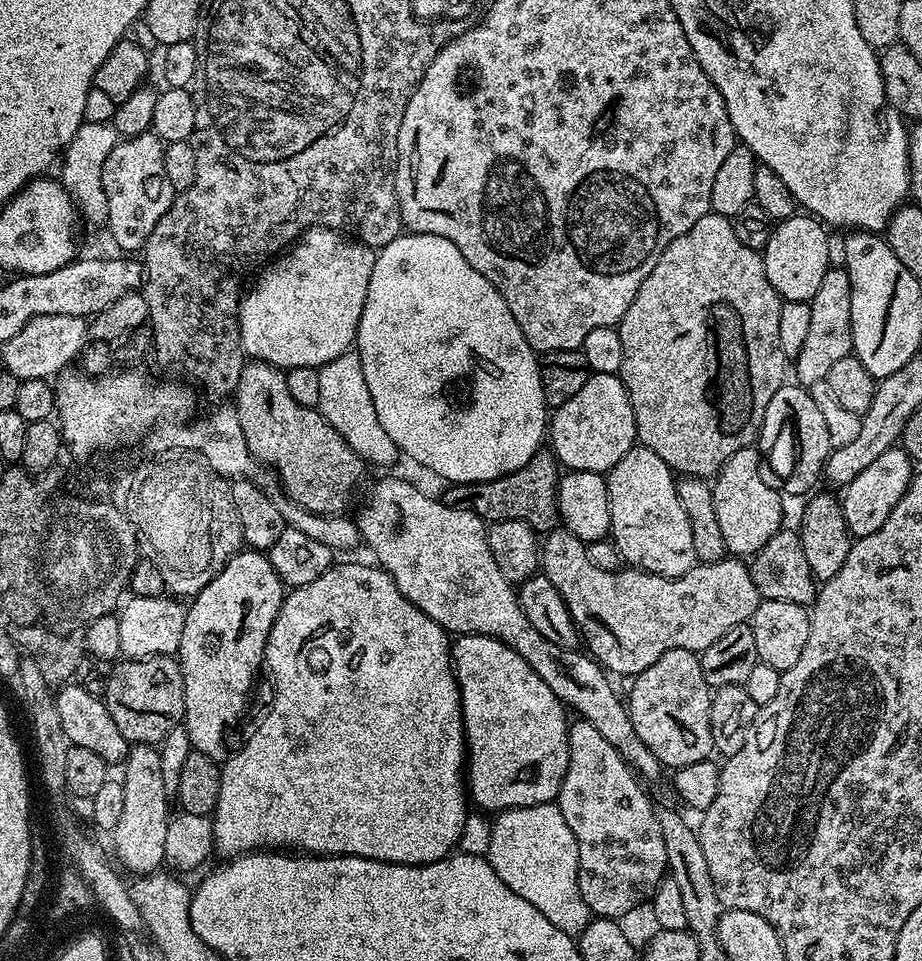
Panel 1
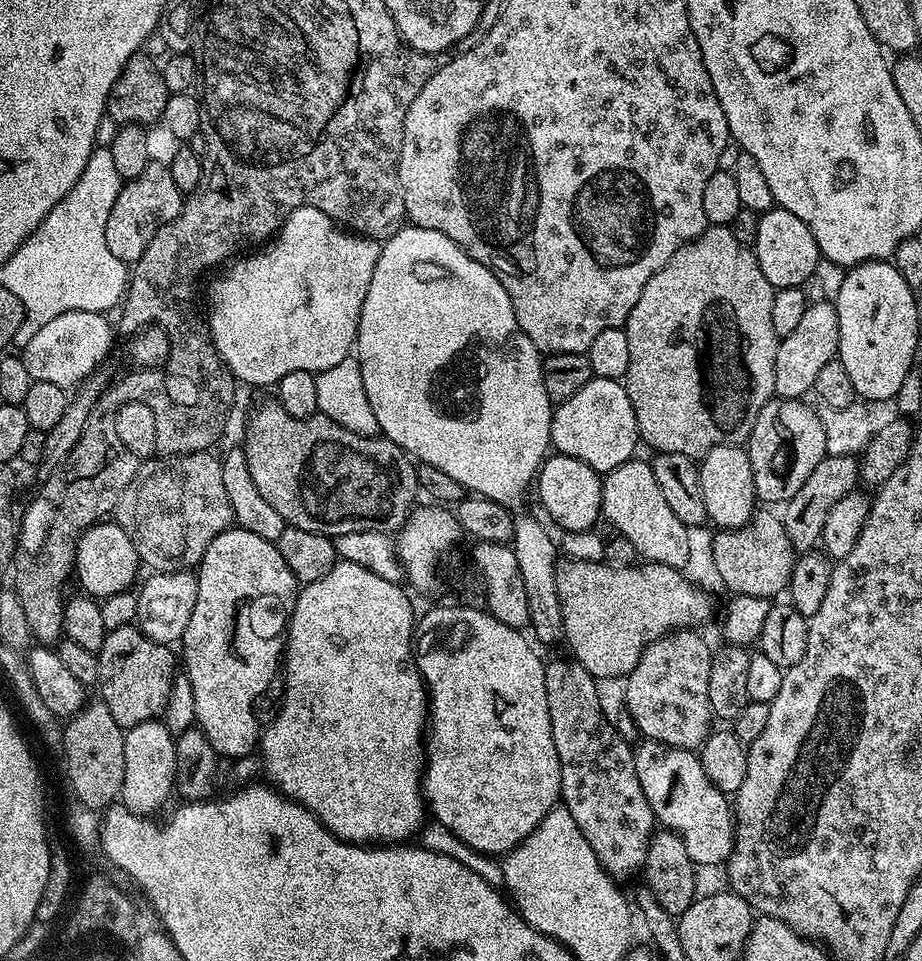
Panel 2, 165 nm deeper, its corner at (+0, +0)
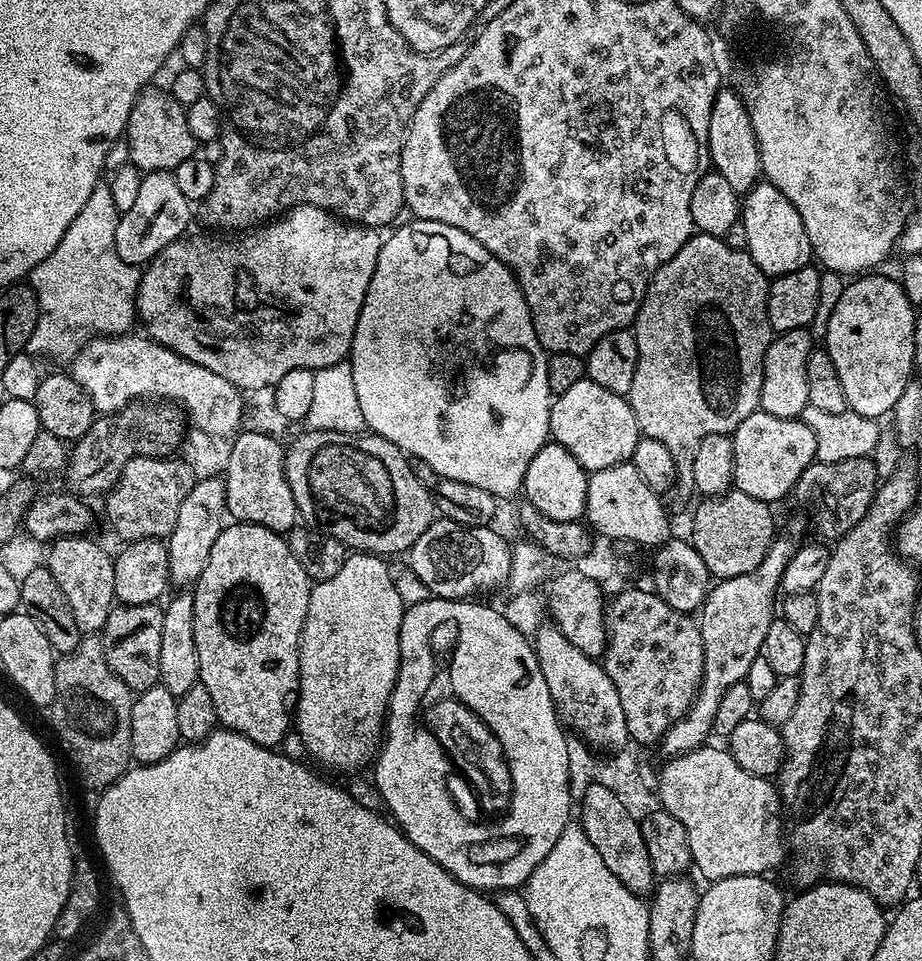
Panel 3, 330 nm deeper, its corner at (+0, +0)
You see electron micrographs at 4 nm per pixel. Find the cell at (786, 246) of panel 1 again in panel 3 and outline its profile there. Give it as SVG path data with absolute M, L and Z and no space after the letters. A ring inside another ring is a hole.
M761 182L750 189L742 200L742 219L746 226L748 243L746 251L755 264L764 271L765 276L775 278L782 274L790 274L793 270L802 270L813 263L810 238L806 238L806 226L802 226L802 218L798 218L798 210L790 206L790 198L786 198L786 194L782 194L782 190L778 190L774 185Z

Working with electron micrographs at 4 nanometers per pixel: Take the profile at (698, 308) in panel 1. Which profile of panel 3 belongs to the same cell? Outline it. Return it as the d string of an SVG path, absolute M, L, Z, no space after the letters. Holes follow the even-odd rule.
M705 232L693 234L654 274L634 321L638 366L627 394L641 436L654 438L670 450L676 467L674 496L688 500L696 492L692 467L698 442L710 434L727 436L760 407L764 355L774 335L768 317L770 280L747 251L732 248L723 238Z

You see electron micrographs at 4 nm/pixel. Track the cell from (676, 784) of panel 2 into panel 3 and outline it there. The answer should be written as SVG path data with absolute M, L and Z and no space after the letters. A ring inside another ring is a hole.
M712 747L695 748L667 761L668 765L660 772L659 803L674 814L682 826L686 826L692 863L695 871L705 876L705 881L771 873L771 868L786 860L786 832L782 827L782 805L777 785L767 776L742 770L723 747Z

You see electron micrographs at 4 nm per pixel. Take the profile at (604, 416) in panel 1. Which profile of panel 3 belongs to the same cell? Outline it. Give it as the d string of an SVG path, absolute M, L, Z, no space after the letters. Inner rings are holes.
M587 378L570 386L566 394L553 399L550 436L555 443L570 450L570 454L578 458L584 471L589 474L606 470L606 466L629 463L634 454L634 446L638 446L641 438L634 410L630 410L627 399Z

